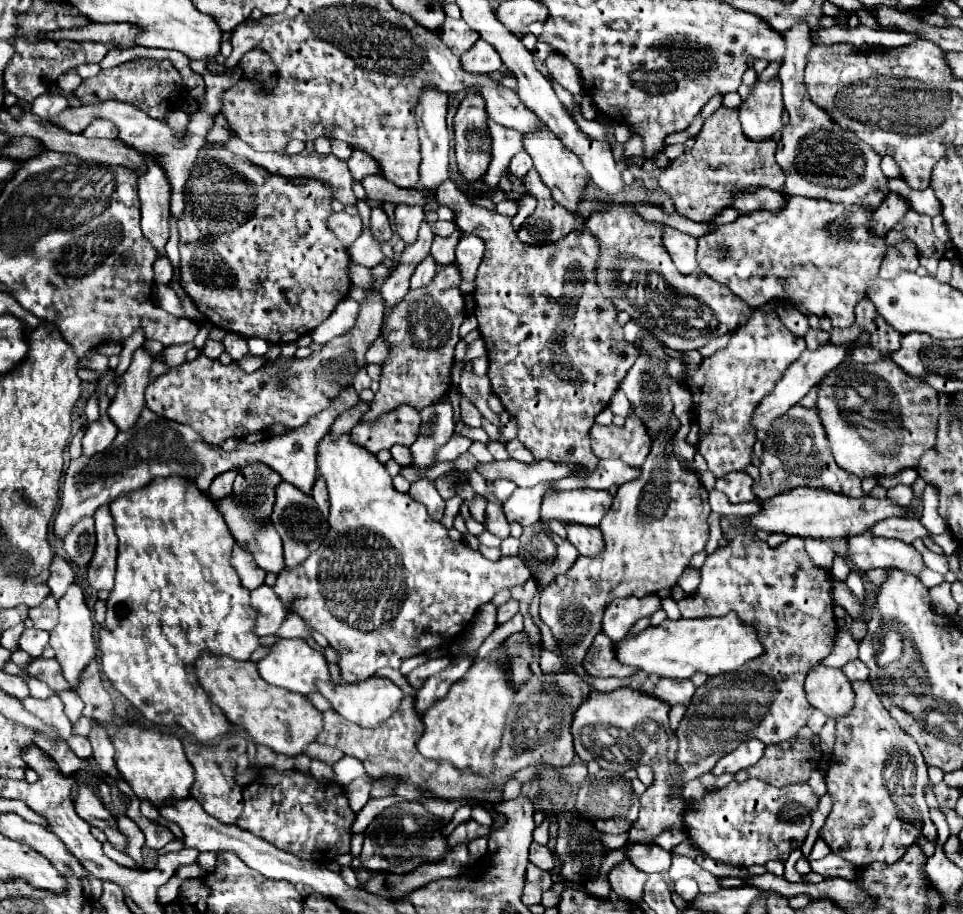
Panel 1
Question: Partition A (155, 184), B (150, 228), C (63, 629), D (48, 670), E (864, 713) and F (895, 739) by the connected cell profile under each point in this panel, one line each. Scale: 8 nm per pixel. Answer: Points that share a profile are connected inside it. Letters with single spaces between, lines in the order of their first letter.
A B
C
D
E F

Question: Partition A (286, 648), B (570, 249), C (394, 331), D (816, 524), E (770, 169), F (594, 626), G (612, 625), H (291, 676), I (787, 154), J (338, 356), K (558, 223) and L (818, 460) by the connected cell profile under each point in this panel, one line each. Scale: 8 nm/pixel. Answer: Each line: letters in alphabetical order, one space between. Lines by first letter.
A H
B
C
D
E
F
G
I
J
K
L

